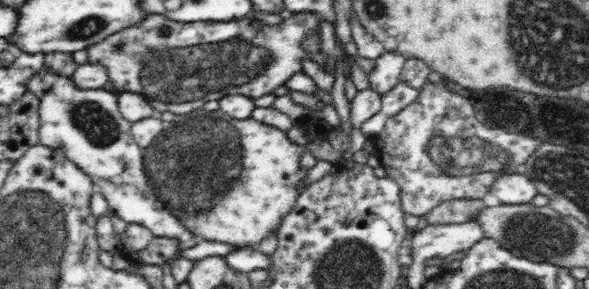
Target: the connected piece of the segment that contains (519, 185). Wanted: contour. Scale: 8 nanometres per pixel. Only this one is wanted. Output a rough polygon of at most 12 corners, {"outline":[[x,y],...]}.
{"outline":[[528,175],[497,178],[489,192],[501,203],[529,203],[538,195]]}

